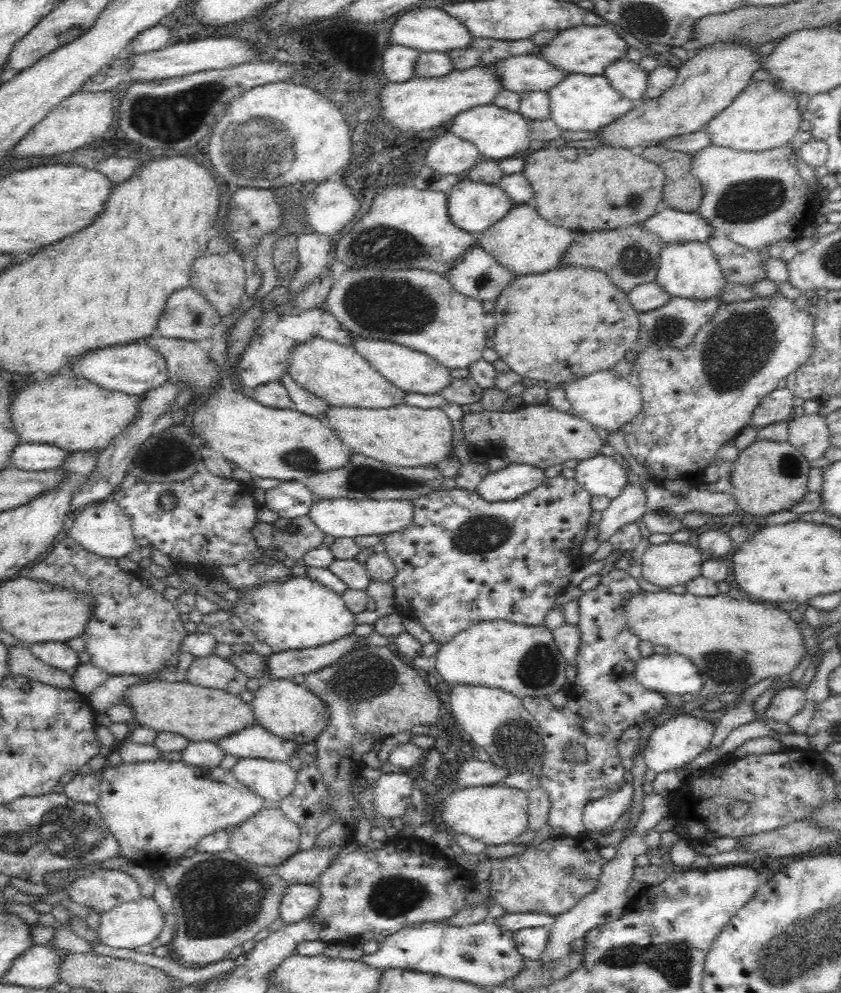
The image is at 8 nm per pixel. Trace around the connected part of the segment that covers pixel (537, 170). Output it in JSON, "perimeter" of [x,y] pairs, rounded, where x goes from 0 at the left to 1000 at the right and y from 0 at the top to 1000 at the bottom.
{"perimeter":[[[636,146],[622,156],[625,157],[622,177],[635,191],[633,208],[647,222],[659,228],[704,234],[704,232],[728,232],[737,226],[742,228],[760,226],[780,216],[782,204],[787,203],[787,193],[792,175],[785,167],[766,160],[761,154],[744,149],[644,149]]]}

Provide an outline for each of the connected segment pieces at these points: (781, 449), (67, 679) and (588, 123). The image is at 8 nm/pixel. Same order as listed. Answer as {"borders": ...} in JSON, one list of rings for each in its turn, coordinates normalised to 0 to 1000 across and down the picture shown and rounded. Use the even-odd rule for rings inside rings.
{"borders":[[[[898,443],[879,455],[872,467],[868,485],[869,498],[879,513],[899,520],[912,520],[919,516],[937,514],[951,506],[963,493],[960,490],[963,464],[938,444]]],[[[10,651],[10,667],[14,680],[25,680],[71,694],[87,694],[87,683],[83,678],[68,675],[45,666],[33,651]]],[[[678,74],[662,86],[650,91],[654,104],[653,119],[669,132],[690,131],[713,132],[717,128],[730,123],[734,119],[749,113],[754,108],[754,103],[744,101],[735,92],[727,89],[724,81],[716,76],[694,76]]]]}

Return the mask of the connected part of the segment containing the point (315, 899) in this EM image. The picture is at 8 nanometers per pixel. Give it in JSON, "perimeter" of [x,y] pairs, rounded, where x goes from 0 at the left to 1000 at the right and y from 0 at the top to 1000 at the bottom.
{"perimeter":[[[371,890],[345,891],[332,910],[332,922],[340,931],[370,922],[380,907],[380,898]]]}

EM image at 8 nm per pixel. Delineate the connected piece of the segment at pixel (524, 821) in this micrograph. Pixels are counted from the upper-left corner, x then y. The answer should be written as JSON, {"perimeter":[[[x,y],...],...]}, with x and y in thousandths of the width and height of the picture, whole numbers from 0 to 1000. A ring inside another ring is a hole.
{"perimeter":[[[562,792],[541,795],[528,803],[523,822],[528,830],[542,839],[552,839],[580,852],[592,852],[608,848],[610,844],[625,838],[628,830],[627,797],[608,792]]]}

